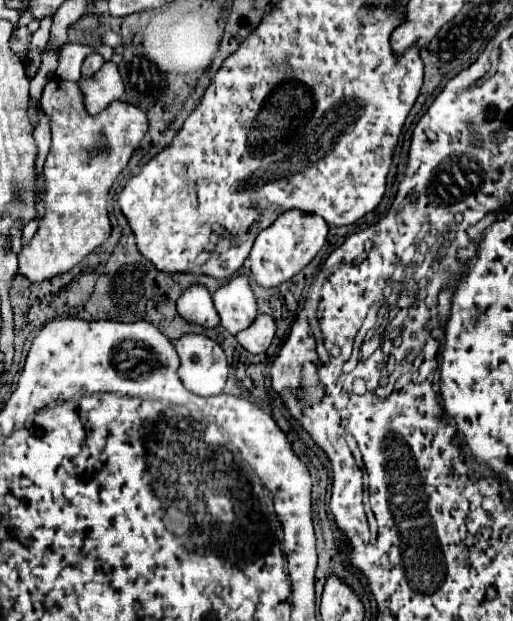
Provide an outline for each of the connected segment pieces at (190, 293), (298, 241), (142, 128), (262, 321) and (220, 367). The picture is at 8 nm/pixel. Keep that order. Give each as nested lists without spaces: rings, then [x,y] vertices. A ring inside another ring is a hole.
[[[203,285],[185,289],[177,301],[177,311],[187,323],[201,325],[205,329],[219,325],[219,315],[215,313],[211,295]]]
[[[291,209],[275,219],[275,223],[267,229],[263,229],[251,249],[251,275],[253,279],[265,287],[273,289],[285,281],[289,281],[293,275],[297,275],[303,267],[311,263],[311,259],[319,253],[319,249],[325,245],[329,225],[323,221],[323,217],[299,213],[297,209]]]
[[[53,79],[45,85],[41,105],[43,113],[49,117],[53,143],[43,167],[45,175],[45,215],[43,221],[33,235],[29,245],[23,245],[19,253],[19,269],[17,275],[23,275],[31,283],[41,283],[55,275],[63,275],[73,269],[83,257],[87,257],[93,249],[97,249],[111,233],[109,217],[107,217],[107,193],[117,179],[117,175],[129,163],[133,151],[137,149],[139,141],[147,133],[147,115],[125,101],[113,101],[105,111],[97,115],[89,115],[83,109],[83,97],[79,93],[77,83],[65,79]]]
[[[261,313],[255,317],[253,325],[249,325],[245,331],[237,333],[237,343],[253,353],[253,355],[259,355],[259,353],[265,353],[267,347],[271,345],[273,341],[273,335],[275,335],[275,319],[267,313]]]
[[[183,335],[175,343],[181,359],[179,377],[185,389],[195,395],[219,395],[227,381],[227,359],[223,349],[205,335]]]

